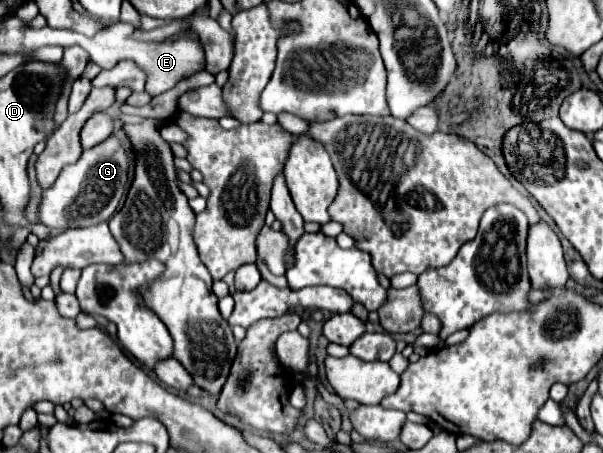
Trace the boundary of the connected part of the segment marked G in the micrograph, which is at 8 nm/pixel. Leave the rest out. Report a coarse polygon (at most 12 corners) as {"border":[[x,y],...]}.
{"border":[[124,132],[84,150],[44,192],[40,222],[110,220],[134,176]]}

